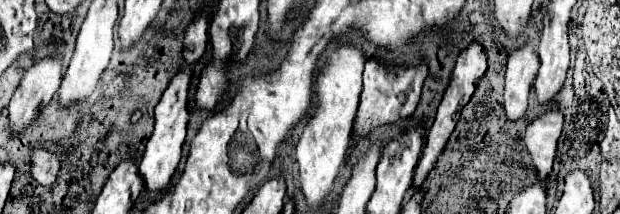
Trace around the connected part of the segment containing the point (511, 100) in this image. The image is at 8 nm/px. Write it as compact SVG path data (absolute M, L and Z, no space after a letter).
M522 44L508 54L506 64L506 90L504 90L504 110L508 120L518 120L524 116L528 106L530 86L540 68L540 58L530 44Z

